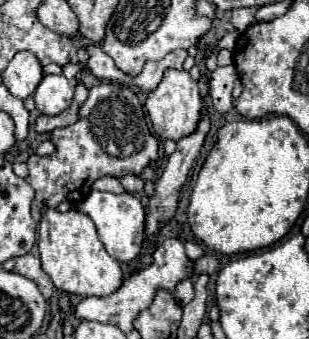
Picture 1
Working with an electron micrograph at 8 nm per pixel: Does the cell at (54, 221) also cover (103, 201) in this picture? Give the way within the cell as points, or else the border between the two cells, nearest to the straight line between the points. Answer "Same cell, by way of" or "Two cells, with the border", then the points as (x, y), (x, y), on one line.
Two cells, with the border (76, 208), (92, 219), (92, 222), (96, 225), (98, 238), (106, 247), (106, 252), (123, 265)

